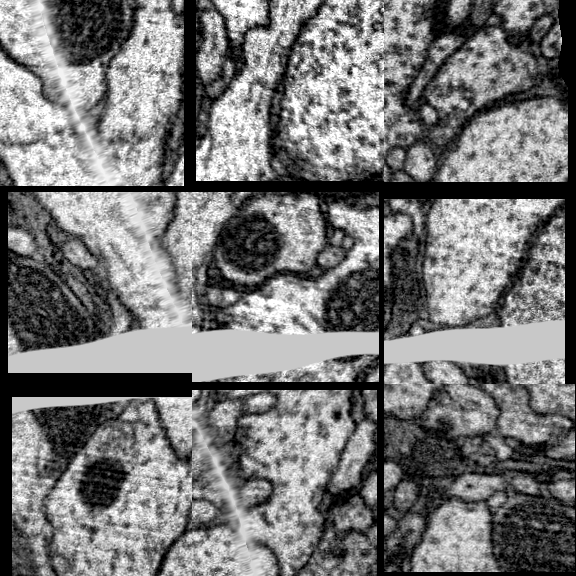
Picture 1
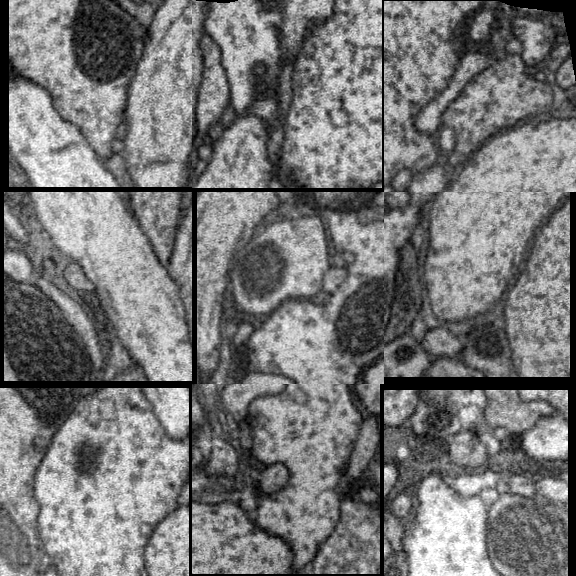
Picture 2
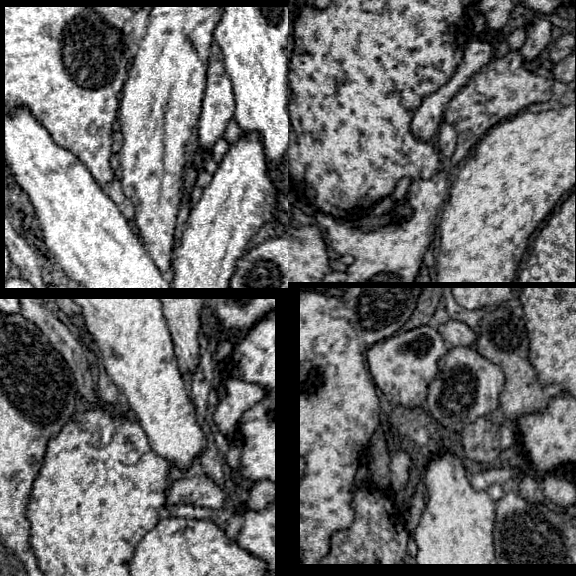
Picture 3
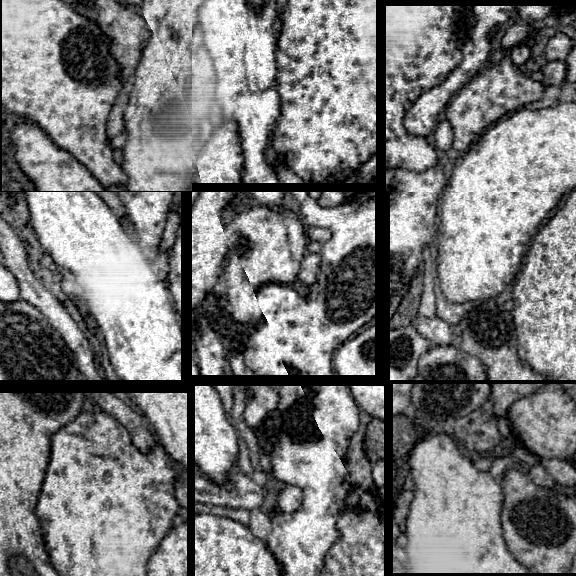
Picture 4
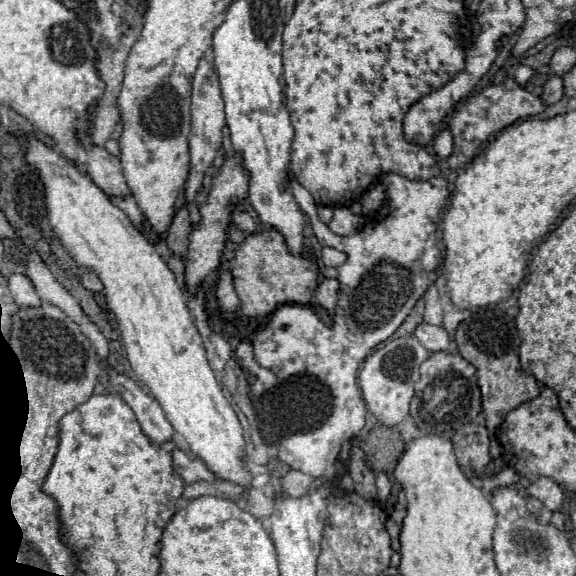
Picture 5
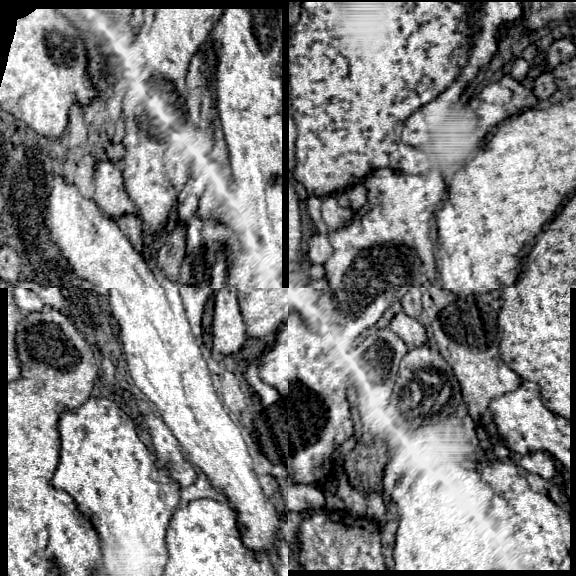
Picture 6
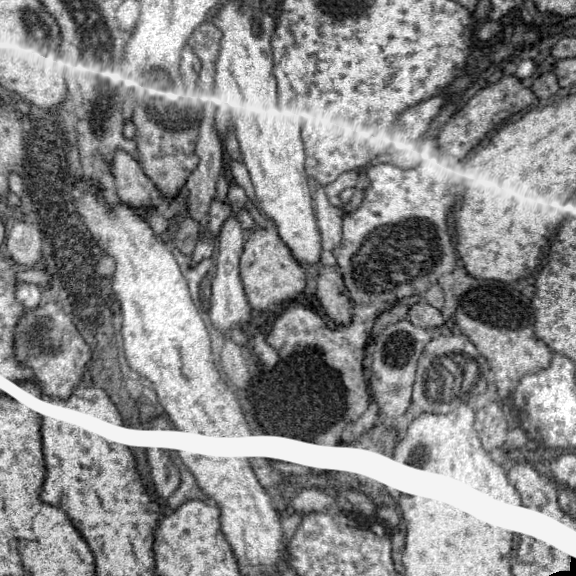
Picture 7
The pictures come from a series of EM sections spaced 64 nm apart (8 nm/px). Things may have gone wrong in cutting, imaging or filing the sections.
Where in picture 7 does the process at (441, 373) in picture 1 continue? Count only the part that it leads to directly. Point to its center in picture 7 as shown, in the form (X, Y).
(423, 315)

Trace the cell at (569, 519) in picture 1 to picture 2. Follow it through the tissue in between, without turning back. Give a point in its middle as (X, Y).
(534, 546)

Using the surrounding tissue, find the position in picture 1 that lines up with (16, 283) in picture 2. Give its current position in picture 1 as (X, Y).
(18, 260)

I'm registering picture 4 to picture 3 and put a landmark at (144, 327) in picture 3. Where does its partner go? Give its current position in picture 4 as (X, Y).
(150, 316)

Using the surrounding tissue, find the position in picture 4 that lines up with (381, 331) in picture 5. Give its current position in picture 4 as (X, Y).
(359, 315)

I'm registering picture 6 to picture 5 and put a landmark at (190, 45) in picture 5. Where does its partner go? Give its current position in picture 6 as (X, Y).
(187, 36)

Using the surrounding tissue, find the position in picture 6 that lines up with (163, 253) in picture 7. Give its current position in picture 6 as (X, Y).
(146, 280)

